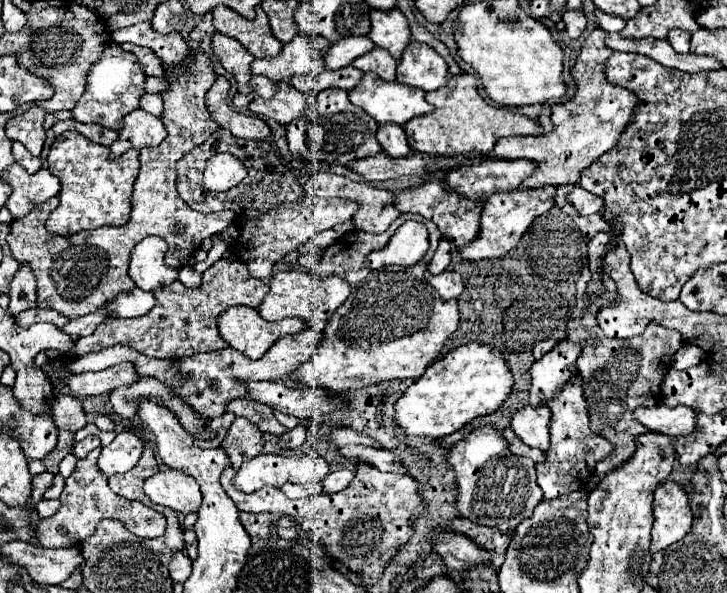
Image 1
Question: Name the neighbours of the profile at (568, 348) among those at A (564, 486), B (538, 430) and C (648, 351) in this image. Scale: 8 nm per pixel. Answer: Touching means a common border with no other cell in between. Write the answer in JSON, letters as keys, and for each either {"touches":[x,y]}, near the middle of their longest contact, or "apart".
{"A":{"touches":[560,389]},"B":{"touches":[537,406]},"C":{"touches":[579,352]}}

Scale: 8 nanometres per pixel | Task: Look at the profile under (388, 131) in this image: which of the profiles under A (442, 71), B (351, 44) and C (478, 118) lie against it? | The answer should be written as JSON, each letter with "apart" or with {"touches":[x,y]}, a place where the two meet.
{"A":"apart","B":"apart","C":{"touches":[407,137]}}

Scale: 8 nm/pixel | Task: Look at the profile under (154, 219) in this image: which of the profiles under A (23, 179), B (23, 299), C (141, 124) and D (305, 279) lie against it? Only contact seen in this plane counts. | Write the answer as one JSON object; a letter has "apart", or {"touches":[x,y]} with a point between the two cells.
{"A":{"touches":[36,206]},"B":{"touches":[34,278]},"C":{"touches":[162,139]},"D":"apart"}

